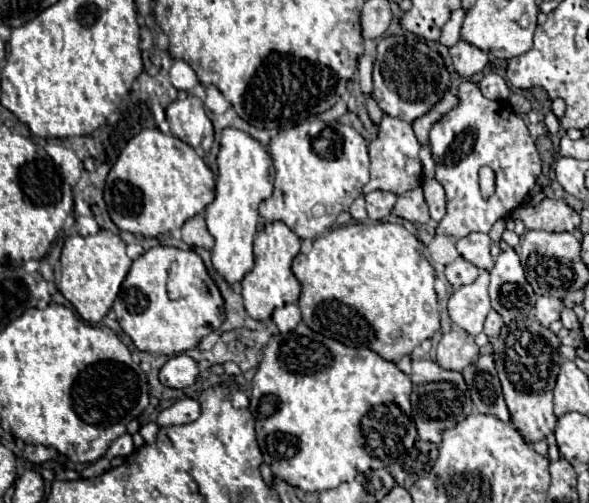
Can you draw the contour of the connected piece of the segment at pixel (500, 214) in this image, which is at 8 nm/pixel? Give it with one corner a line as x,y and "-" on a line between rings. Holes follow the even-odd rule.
473,82
461,84
459,98
461,98
459,106
449,114
445,114
431,128
429,148
435,160
435,178
441,182
441,186
447,192
447,214
439,222
437,234
463,238
471,232
489,232
497,220
507,218
517,206
523,204
525,196
535,186
535,180
541,174
541,156
529,134
527,124
507,104
487,100
-
483,166
489,166
495,172
495,194
487,200
481,198
481,190
479,190
479,170

